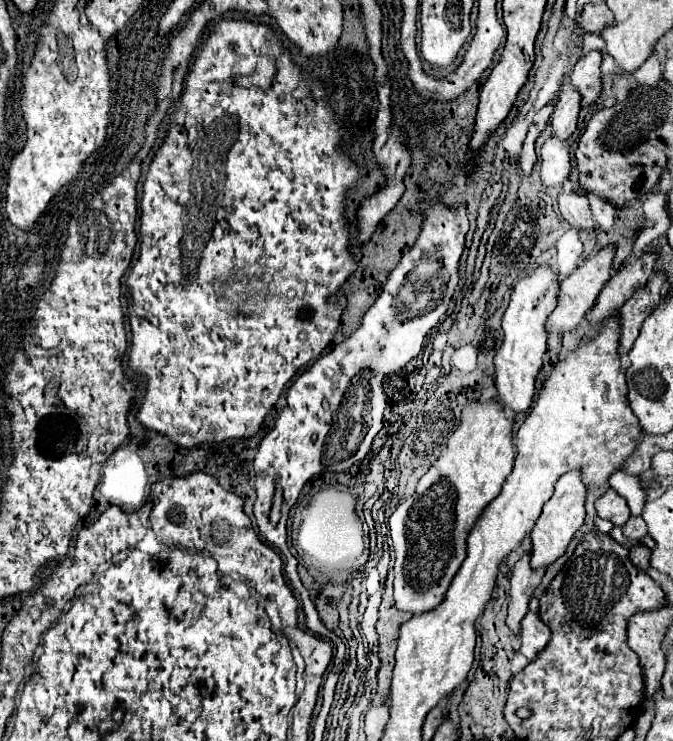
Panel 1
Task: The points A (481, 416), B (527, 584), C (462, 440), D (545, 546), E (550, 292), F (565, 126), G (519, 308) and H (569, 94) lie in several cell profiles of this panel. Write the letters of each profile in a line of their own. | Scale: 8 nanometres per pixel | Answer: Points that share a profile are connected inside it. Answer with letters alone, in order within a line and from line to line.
A C
B
D
E G
F H

